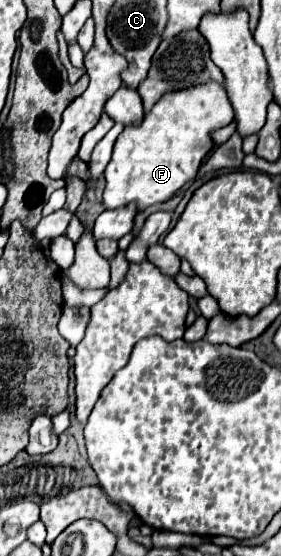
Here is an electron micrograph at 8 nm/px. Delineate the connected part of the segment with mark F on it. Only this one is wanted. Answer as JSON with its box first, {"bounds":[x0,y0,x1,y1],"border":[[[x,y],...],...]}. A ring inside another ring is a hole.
{"bounds":[105,81,233,211],"border":[[[209,81],[163,95],[139,125],[129,125],[119,135],[113,157],[105,169],[105,207],[117,209],[135,201],[139,211],[143,211],[151,205],[169,201],[185,183],[195,179],[203,157],[213,147],[211,131],[231,121],[233,107],[221,83]]]}

